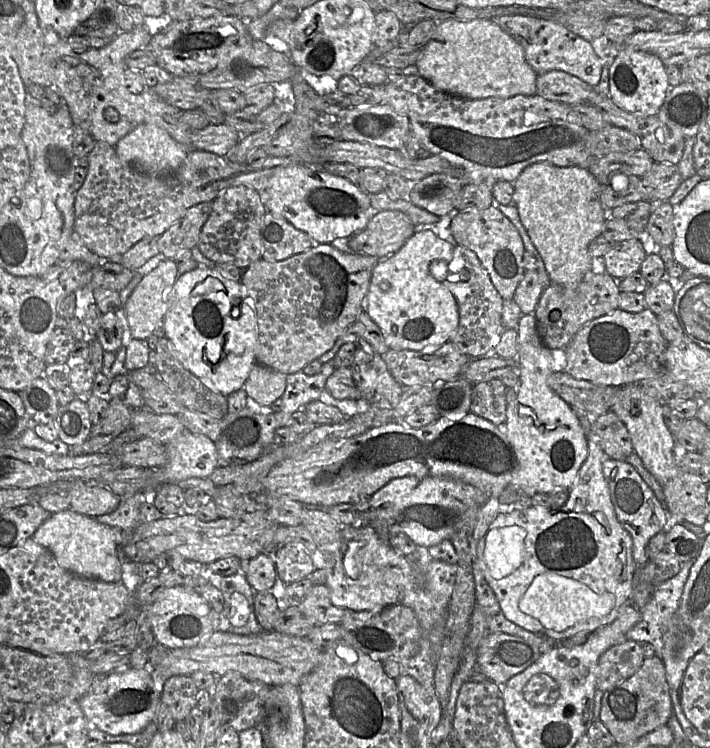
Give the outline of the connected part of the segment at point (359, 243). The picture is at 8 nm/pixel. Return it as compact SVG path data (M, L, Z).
M396 210L375 213L366 228L349 239L329 243L343 252L387 258L397 252L414 234L415 225L407 215Z

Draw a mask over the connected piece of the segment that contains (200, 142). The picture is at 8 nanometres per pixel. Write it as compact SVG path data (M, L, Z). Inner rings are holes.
M209 124L204 129L192 131L191 148L218 156L226 156L240 141L239 133L225 124Z

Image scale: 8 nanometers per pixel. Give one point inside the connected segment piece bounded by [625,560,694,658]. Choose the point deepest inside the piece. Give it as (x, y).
(656, 614)

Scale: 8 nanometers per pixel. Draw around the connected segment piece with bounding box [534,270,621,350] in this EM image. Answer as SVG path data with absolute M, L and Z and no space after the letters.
M592 270L576 286L564 287L551 282L544 289L534 312L542 343L550 350L565 349L586 323L619 308L620 293L618 280L608 273L596 274Z

